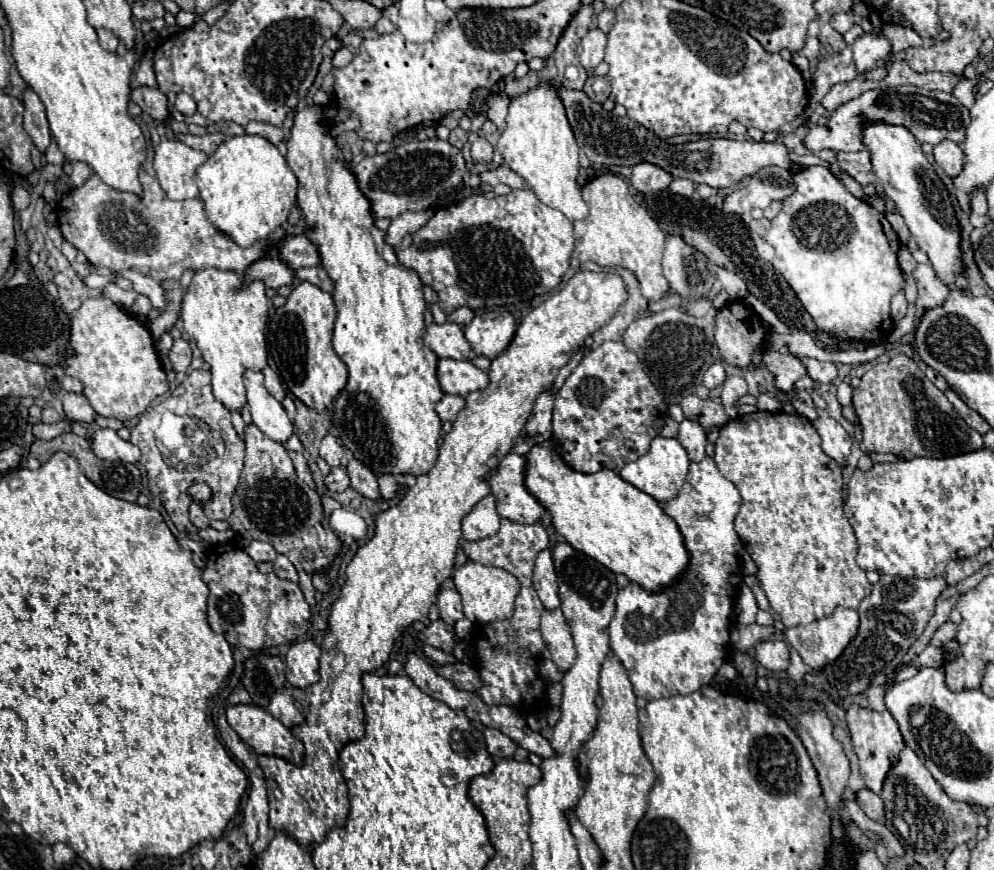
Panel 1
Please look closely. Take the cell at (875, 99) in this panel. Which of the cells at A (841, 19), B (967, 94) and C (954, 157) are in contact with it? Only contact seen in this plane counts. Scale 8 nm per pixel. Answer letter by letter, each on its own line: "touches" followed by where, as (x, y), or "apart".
A: apart
B: touches (959, 101)
C: touches (948, 139)

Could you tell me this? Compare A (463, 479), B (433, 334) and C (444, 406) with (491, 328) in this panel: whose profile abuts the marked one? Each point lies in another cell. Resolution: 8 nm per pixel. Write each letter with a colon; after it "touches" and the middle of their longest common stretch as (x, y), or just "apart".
A: touches (508, 344)
B: touches (467, 341)
C: apart

